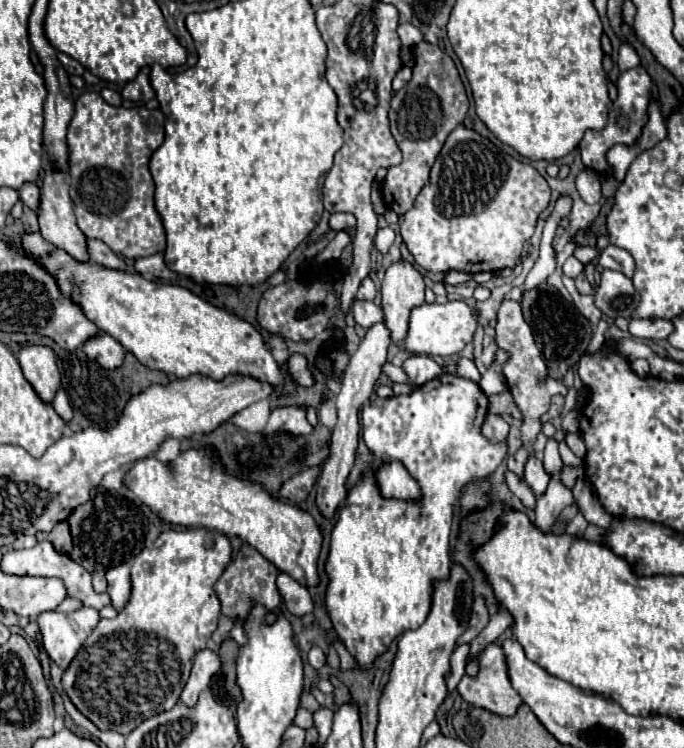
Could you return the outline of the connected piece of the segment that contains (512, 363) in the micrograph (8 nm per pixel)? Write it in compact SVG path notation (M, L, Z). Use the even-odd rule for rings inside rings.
M505 299L501 303L501 307L499 307L499 313L497 313L497 345L503 347L503 349L507 349L511 353L511 359L507 361L503 373L505 373L505 379L507 379L507 387L509 387L511 395L515 397L515 403L519 405L519 409L523 413L523 425L521 425L523 447L515 455L507 457L507 465L509 465L509 471L513 471L515 475L519 475L523 479L525 461L531 457L533 443L537 441L537 435L541 433L541 421L539 421L539 417L543 413L547 413L553 395L563 395L565 397L569 389L563 383L563 379L551 379L547 375L547 365L541 359L541 351L535 345L533 331L527 325L527 321L523 319L521 305L515 303L515 301L507 301Z

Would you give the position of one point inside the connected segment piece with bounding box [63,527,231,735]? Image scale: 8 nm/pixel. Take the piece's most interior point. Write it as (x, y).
(135, 666)

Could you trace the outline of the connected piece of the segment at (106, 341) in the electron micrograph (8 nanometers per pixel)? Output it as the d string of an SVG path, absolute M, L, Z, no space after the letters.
M99 333L97 337L89 339L85 345L83 345L83 351L89 359L97 361L103 369L117 369L123 365L123 359L125 359L125 349L121 347L121 343L117 343L111 335L107 333Z

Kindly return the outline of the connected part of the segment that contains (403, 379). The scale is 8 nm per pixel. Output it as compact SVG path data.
M385 363L385 365L383 365L383 373L385 373L391 381L395 381L395 383L409 383L409 377L405 375L405 371L403 371L401 367L391 365L391 363Z

